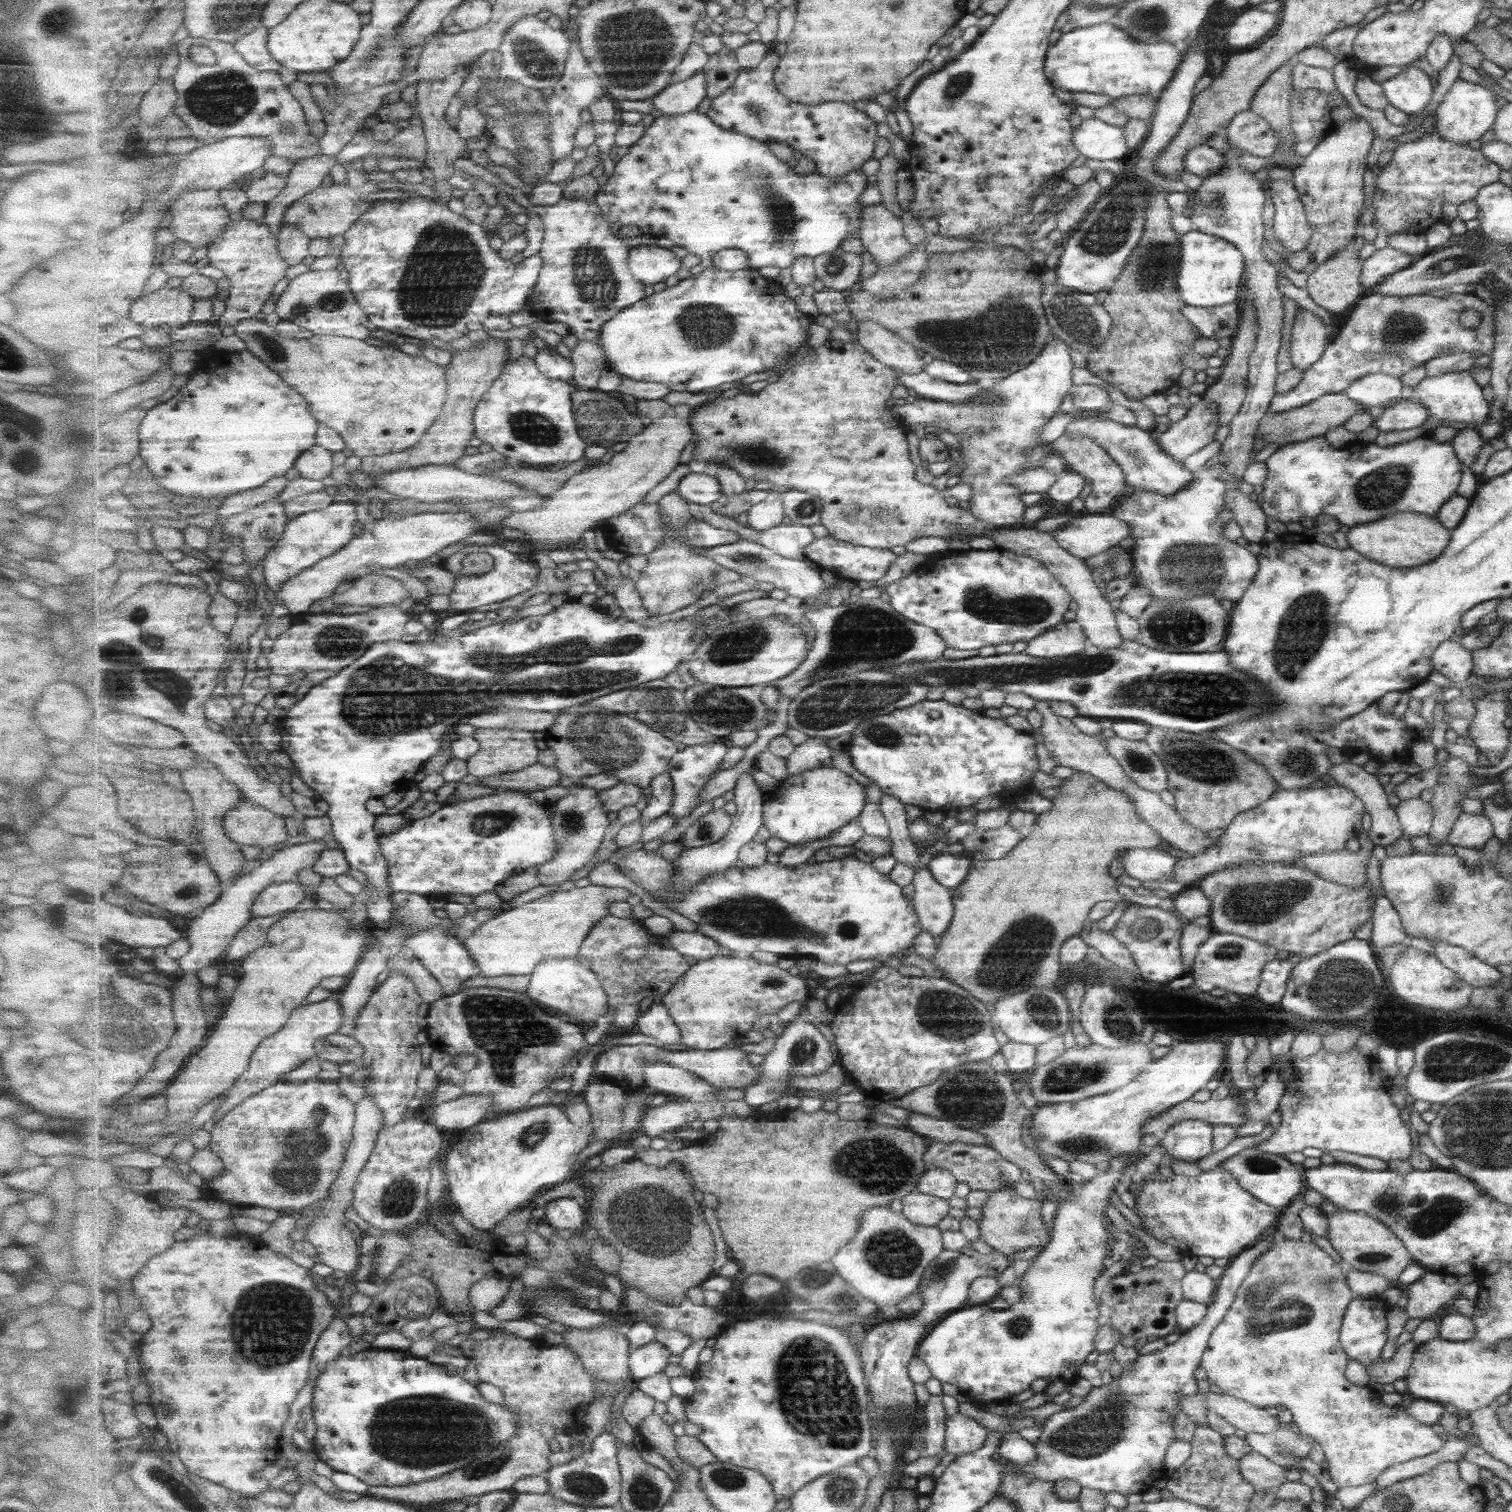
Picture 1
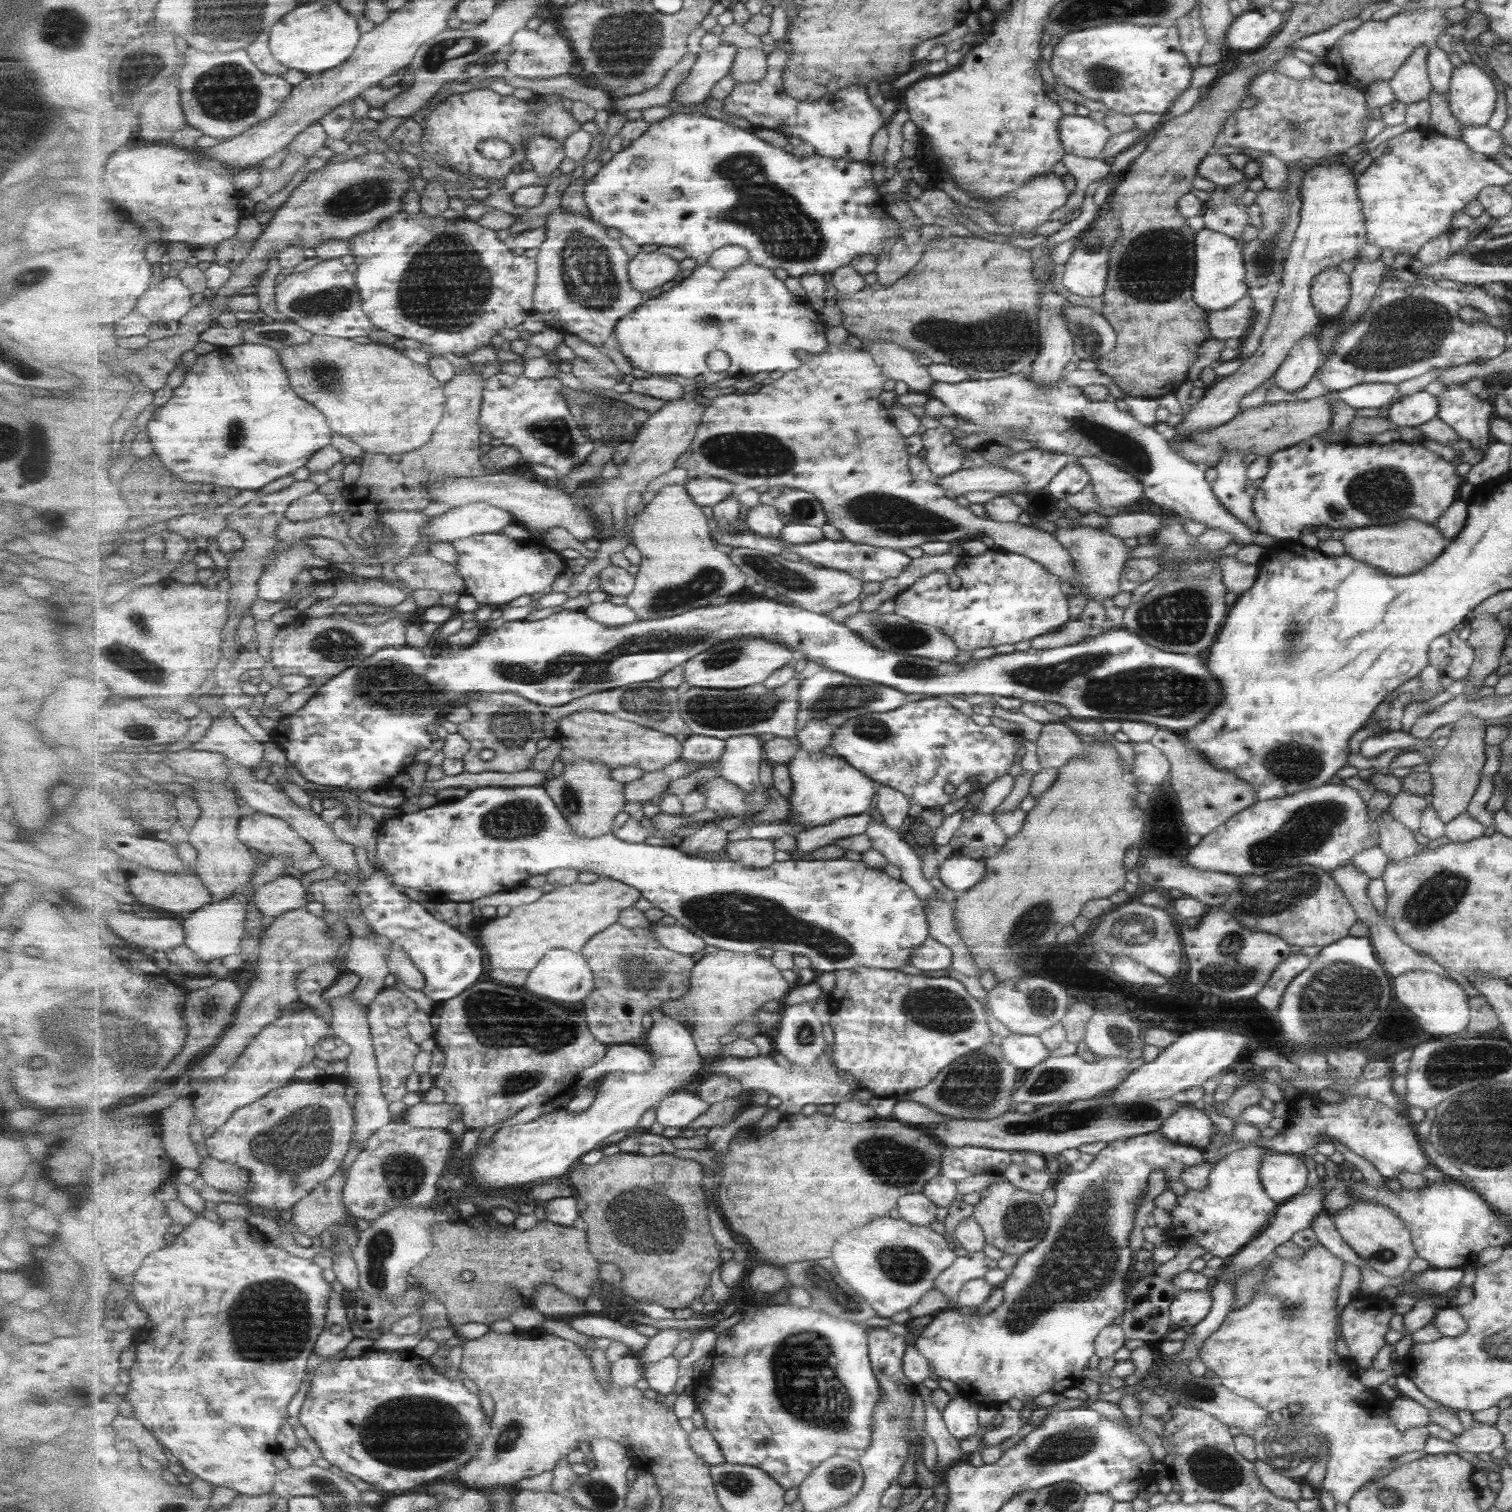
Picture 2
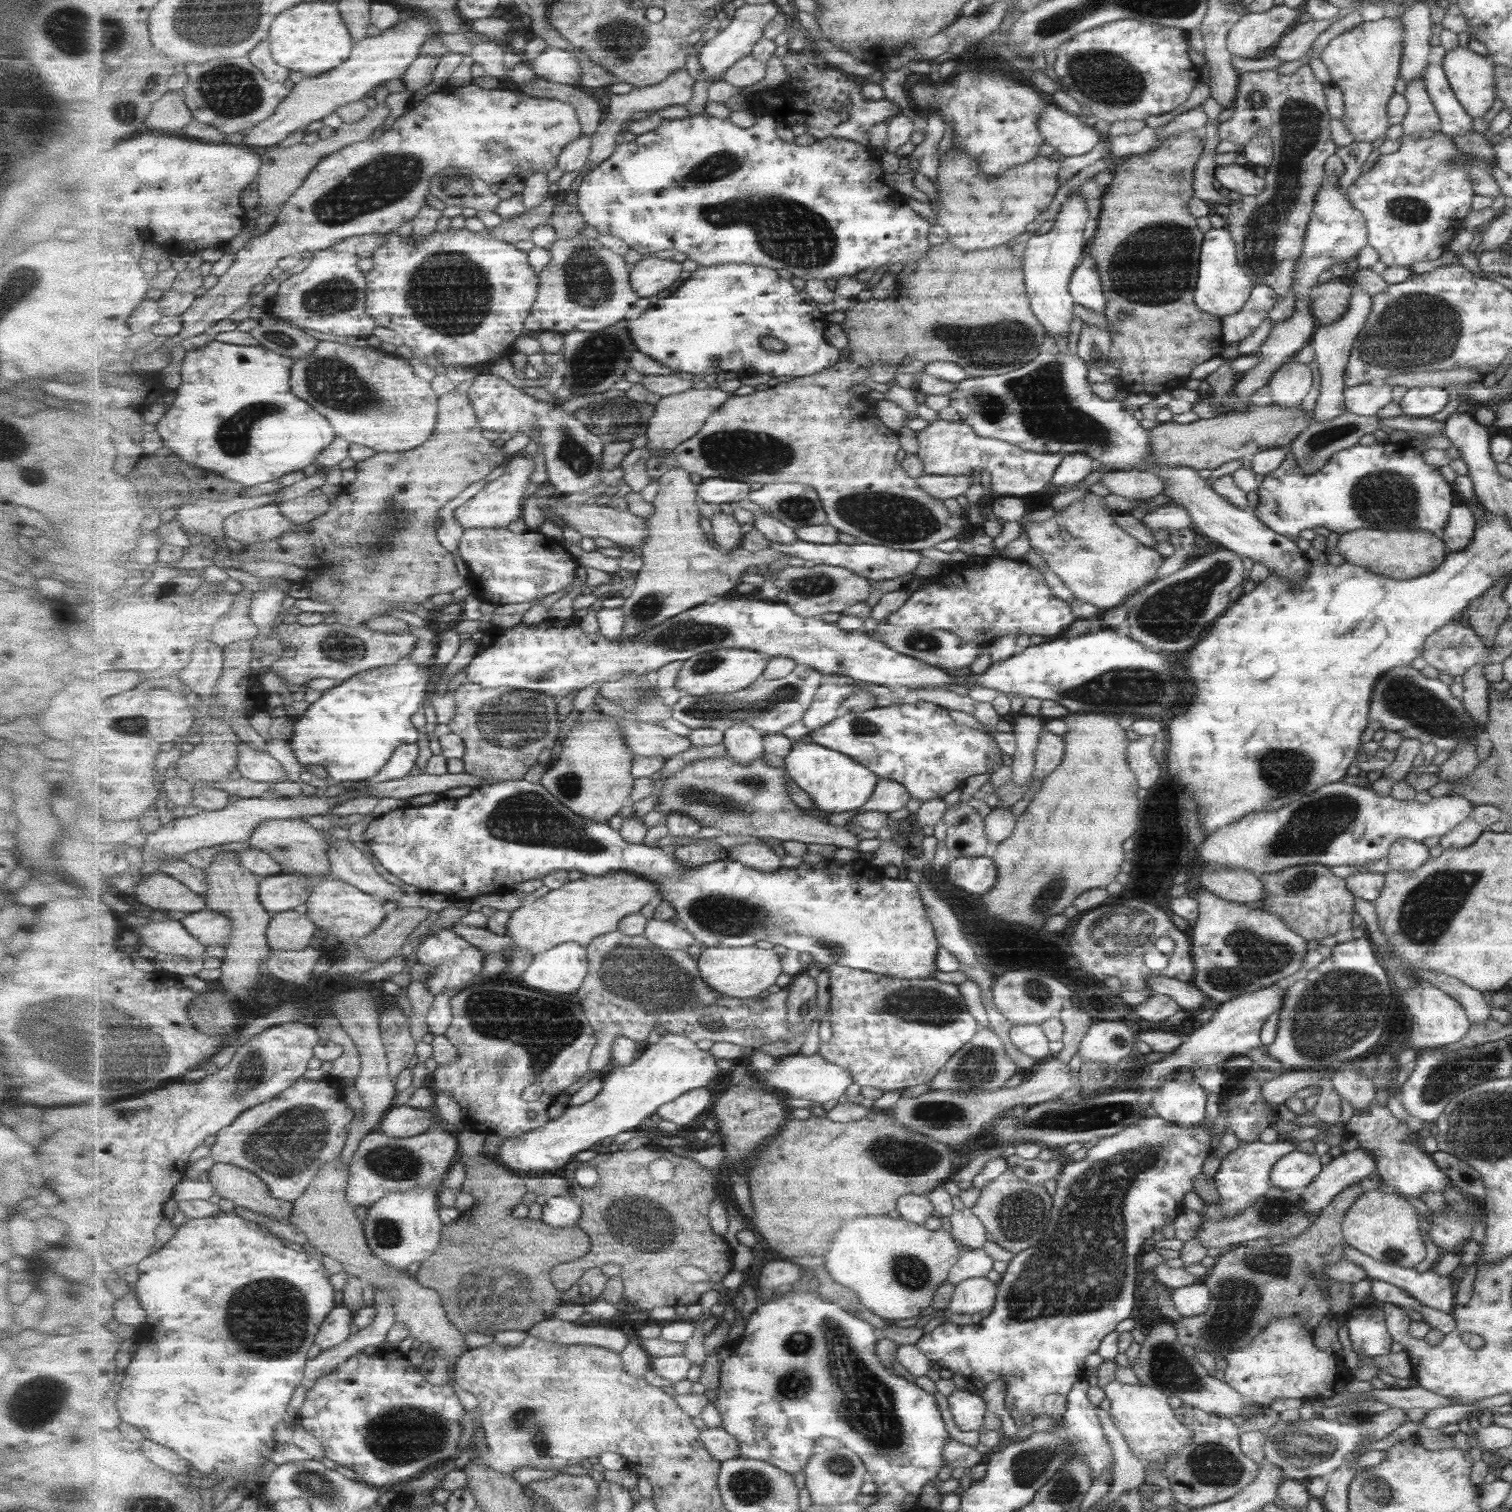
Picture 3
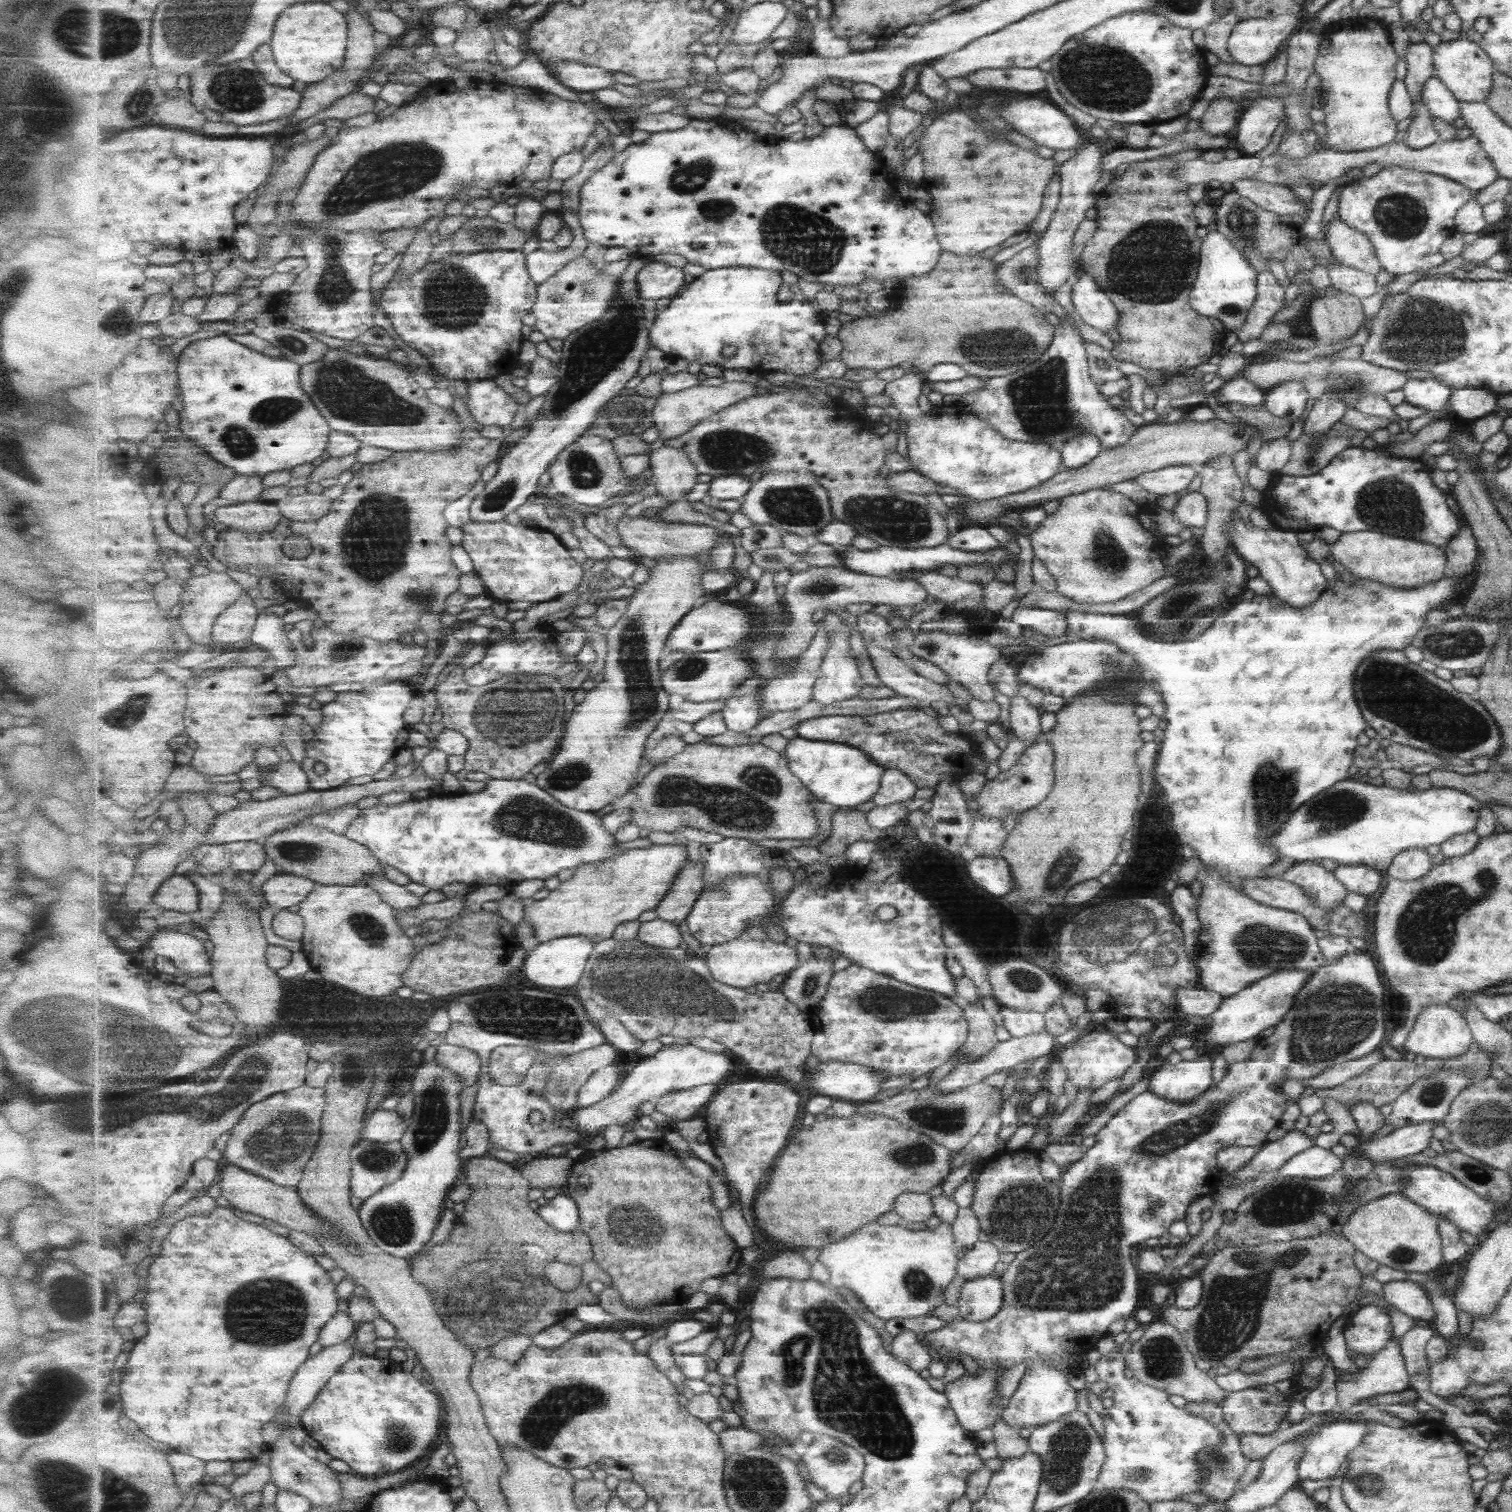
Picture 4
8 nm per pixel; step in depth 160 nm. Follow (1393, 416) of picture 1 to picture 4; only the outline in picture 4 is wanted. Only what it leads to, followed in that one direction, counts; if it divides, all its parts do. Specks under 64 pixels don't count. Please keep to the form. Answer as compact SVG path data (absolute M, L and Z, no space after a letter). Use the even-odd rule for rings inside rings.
M1426 378L1407 379L1400 389L1407 404L1440 415L1445 411L1447 399L1453 388L1445 386L1435 378Z

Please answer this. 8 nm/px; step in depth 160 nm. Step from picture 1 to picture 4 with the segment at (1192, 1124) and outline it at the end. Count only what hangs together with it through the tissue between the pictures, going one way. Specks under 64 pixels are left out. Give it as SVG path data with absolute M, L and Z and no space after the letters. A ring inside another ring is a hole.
M1201 1052L1195 1060L1191 1061L1180 1061L1173 1065L1162 1061L1161 1067L1148 1078L1146 1091L1170 1101L1189 1100L1199 1096L1205 1092L1206 1088L1209 1088L1211 1084L1210 1074L1210 1056L1208 1054L1201 1054Z

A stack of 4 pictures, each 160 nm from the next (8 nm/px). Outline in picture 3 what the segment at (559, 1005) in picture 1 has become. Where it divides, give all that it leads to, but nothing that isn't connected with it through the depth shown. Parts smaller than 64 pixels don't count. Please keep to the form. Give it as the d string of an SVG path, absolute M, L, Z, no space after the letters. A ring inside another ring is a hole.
M568 942L534 956L523 982L536 991L575 995L587 975L587 947Z

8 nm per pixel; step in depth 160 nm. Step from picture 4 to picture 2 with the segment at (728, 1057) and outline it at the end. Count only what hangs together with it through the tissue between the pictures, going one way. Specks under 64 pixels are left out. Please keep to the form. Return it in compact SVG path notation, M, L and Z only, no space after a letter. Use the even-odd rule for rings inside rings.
M663 1016L653 1022L647 1033L648 1049L652 1054L654 1066L652 1069L644 1073L609 1073L598 1085L595 1102L583 1112L570 1113L562 1108L553 1110L534 1121L498 1129L494 1136L490 1138L489 1143L483 1147L476 1144L476 1150L465 1158L460 1169L469 1174L471 1184L469 1185L470 1192L468 1194L480 1197L512 1196L521 1186L541 1184L541 1180L544 1183L565 1180L567 1174L572 1172L581 1156L591 1152L591 1150L600 1149L599 1144L603 1140L607 1140L609 1136L613 1136L617 1132L626 1131L631 1134L637 1131L637 1124L639 1124L641 1116L647 1110L651 1110L653 1106L659 1107L661 1102L677 1091L694 1089L707 1078L705 1076L707 1062L703 1060L700 1049L697 1048L693 1033L679 1019Z

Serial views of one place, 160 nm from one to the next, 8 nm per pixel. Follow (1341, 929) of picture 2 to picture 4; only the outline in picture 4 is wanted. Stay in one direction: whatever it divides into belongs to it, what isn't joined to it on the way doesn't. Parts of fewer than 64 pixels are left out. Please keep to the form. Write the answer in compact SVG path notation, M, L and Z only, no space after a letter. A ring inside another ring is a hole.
M1319 862L1294 863L1279 879L1297 885L1322 909L1332 909L1348 893L1333 873Z

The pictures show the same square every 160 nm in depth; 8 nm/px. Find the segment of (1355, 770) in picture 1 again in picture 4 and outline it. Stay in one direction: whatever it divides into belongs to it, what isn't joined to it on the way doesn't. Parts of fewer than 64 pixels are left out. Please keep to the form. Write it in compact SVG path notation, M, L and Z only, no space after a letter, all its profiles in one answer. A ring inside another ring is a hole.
M1410 848L1398 852L1382 873L1395 880L1417 880L1425 876L1431 867L1431 856L1425 849Z

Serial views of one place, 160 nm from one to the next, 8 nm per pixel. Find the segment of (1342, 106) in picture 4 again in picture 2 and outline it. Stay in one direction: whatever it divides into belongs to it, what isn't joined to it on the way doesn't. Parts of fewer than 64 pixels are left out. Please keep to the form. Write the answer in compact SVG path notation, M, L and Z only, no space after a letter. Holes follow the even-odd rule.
M1421 8L1413 12L1398 12L1383 21L1368 18L1355 30L1335 40L1324 54L1325 63L1337 72L1340 83L1361 92L1373 82L1389 82L1413 49L1421 45L1431 45L1438 34L1448 32L1451 23L1443 16L1445 9Z

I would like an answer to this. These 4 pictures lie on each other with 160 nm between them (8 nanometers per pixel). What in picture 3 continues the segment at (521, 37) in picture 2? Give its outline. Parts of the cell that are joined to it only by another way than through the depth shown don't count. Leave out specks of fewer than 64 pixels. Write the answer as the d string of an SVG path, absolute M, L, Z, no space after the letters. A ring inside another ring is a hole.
M547 47L533 60L524 60L529 68L541 78L552 83L577 87L581 82L581 66L571 50Z

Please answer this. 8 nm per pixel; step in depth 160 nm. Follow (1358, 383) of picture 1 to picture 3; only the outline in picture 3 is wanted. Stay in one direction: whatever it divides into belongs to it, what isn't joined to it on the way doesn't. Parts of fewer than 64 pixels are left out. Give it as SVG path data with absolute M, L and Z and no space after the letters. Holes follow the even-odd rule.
M1359 383L1344 388L1344 408L1357 416L1373 416L1379 408L1389 404L1391 386L1384 383Z

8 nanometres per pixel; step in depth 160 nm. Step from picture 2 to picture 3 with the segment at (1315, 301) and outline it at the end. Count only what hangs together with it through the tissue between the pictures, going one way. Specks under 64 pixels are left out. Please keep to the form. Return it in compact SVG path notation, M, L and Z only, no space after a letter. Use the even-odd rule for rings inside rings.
M1339 278L1310 288L1310 313L1316 327L1327 326L1341 318L1348 307L1351 286Z

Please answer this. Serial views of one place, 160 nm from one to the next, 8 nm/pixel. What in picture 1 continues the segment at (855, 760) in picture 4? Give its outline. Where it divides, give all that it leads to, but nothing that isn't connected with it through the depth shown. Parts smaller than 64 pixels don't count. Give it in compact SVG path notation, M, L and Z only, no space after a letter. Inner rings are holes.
M816 768L789 775L780 782L775 798L766 799L764 826L771 836L784 840L790 846L816 841L847 826L859 818L867 805L865 786L849 776L848 770Z

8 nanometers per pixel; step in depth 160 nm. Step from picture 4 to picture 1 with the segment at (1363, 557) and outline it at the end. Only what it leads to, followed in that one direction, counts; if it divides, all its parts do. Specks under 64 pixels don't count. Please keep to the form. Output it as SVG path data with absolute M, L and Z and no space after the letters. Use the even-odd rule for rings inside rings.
M1397 512L1377 522L1350 527L1345 536L1349 548L1377 564L1385 564L1389 568L1413 568L1433 560L1449 542L1450 531L1433 517Z

